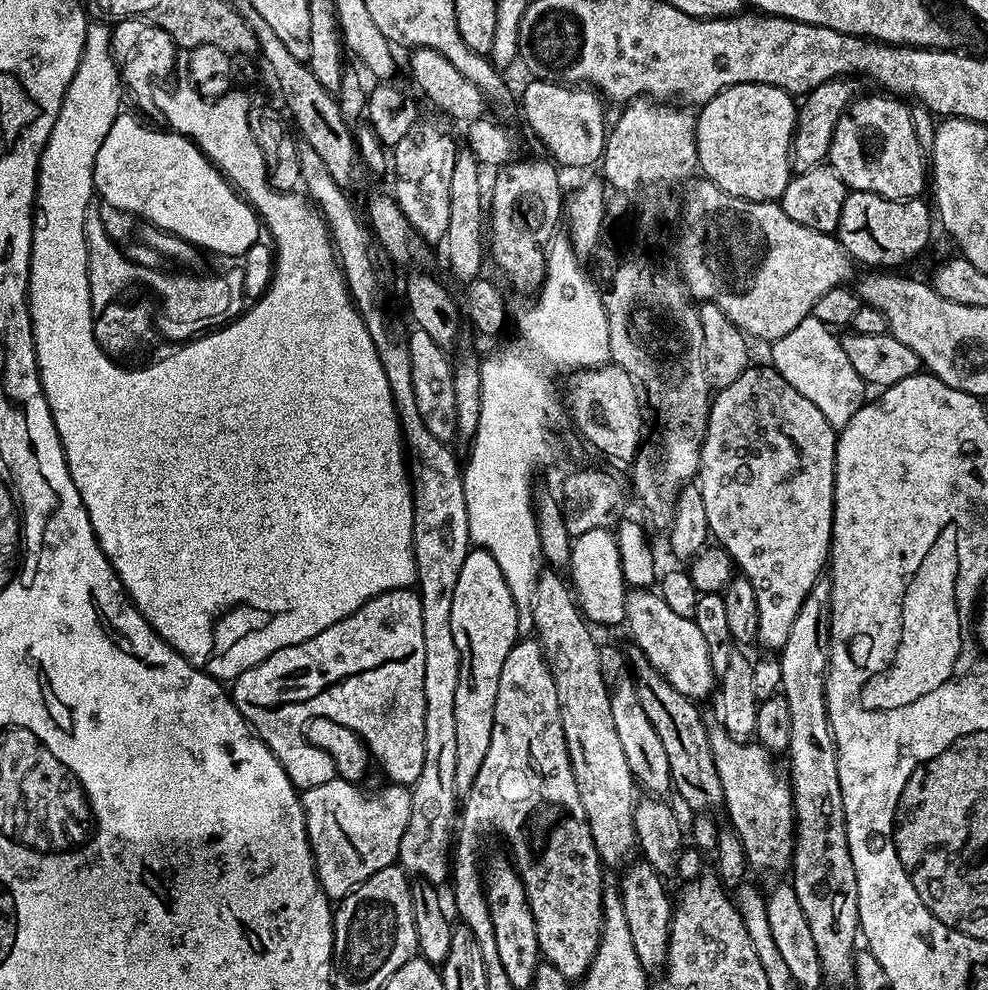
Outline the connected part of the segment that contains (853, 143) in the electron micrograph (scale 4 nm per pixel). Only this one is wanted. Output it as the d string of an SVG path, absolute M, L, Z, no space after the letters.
M879 95L853 99L838 118L827 163L851 191L878 194L887 200L917 199L926 188L926 154L914 134L909 105Z

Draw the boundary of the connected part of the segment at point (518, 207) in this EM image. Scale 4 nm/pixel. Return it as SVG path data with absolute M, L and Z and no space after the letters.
M513 159L497 171L500 173L497 174L496 181L490 184L490 260L491 263L493 260L493 262L504 271L505 278L520 292L535 293L540 285L544 283L544 274L548 270L548 245L551 244L554 239L554 233L552 233L552 231L554 231L559 224L561 227L562 224L562 192L560 196L560 176L556 173L558 168L555 163L549 162L547 159L544 160Z

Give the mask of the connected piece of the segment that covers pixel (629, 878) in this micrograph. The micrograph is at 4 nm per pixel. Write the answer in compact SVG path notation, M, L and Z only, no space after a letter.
M637 859L637 864L631 864L623 869L624 877L618 880L622 910L626 910L626 923L630 929L630 939L634 941L638 962L645 972L656 974L668 962L668 939L674 900L671 895L668 897L668 892L664 889L665 877L659 876L644 859Z

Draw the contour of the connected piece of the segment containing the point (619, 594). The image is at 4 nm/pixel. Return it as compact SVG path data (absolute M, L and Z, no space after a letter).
M609 529L586 530L586 534L573 539L571 572L570 584L585 620L593 625L625 623L626 598L630 588L622 574L622 558L618 558L618 542Z

